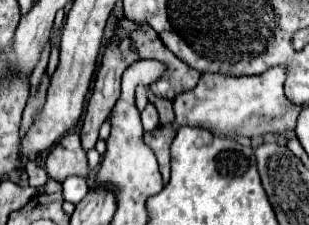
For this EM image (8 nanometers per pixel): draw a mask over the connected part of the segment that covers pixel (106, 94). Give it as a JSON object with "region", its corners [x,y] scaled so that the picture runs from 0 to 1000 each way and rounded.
{"region":[[[372,111],[366,138],[359,138],[359,164],[353,164],[353,191],[340,209],[340,236],[333,236],[333,262],[327,262],[327,298],[307,333],[307,387],[301,387],[301,413],[294,413],[294,440],[288,440],[288,467],[282,467],[282,493],[275,493],[275,529],[269,529],[269,564],[262,564],[262,644],[275,671],[288,671],[294,653],[307,653],[314,636],[314,609],[320,609],[320,564],[333,556],[333,538],[353,520],[359,484],[372,476],[385,422],[392,422],[392,333],[398,316],[437,280],[450,262],[443,244],[443,218],[430,209],[424,191],[424,164],[411,147],[392,147],[392,111]]]}

